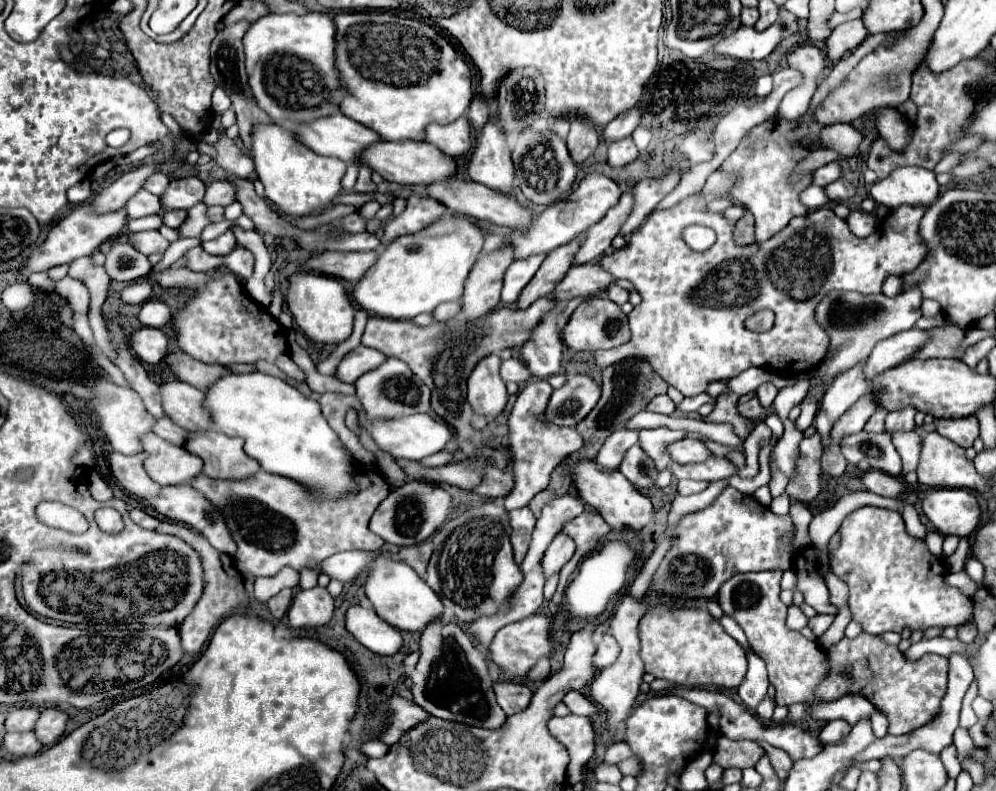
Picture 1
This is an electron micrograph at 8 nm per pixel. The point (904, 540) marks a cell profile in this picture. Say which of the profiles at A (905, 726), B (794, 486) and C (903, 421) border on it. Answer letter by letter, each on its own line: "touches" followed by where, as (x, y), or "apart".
A: touches (871, 634)
B: apart
C: apart

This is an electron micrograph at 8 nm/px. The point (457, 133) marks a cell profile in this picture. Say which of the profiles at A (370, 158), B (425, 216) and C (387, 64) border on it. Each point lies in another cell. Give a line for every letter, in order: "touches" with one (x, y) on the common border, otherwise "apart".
A: touches (439, 148)
B: apart
C: touches (441, 124)

